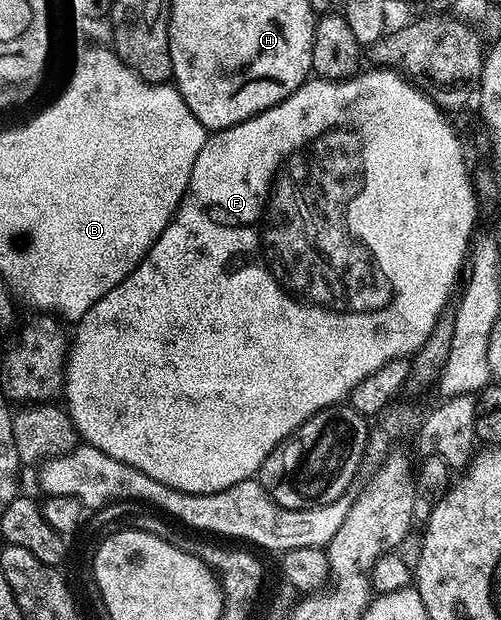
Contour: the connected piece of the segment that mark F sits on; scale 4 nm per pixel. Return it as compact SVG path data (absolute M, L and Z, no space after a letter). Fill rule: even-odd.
M368 70L353 76L350 80L322 80L320 78L310 78L294 90L283 102L271 106L266 112L261 112L258 116L252 116L242 124L236 124L230 128L223 128L214 131L208 137L195 160L195 166L191 170L189 188L185 192L185 197L181 200L181 205L177 208L173 221L159 234L159 238L151 246L151 250L141 259L139 266L115 290L103 294L83 318L76 321L75 328L77 333L72 333L71 343L67 348L67 359L65 362L65 386L63 389L63 400L67 405L69 417L73 419L73 424L77 428L78 437L88 447L99 450L115 462L123 462L127 466L135 466L147 478L155 478L155 482L163 482L163 486L171 486L180 492L190 492L191 494L211 494L212 492L222 492L239 482L256 477L260 473L263 462L276 450L277 445L285 443L290 436L296 432L304 420L310 420L316 412L323 411L324 408L331 408L340 405L349 395L349 391L359 382L363 382L379 366L391 362L391 358L396 356L408 357L416 354L427 342L427 338L435 330L435 326L441 321L442 316L446 315L449 304L449 295L453 292L453 287L457 284L457 275L467 264L467 257L471 251L471 241L474 239L473 223L477 220L477 198L473 194L473 184L469 181L469 172L465 169L465 152L461 149L461 144L457 141L457 136L453 133L453 128L449 125L450 117L438 108L435 102L431 102L421 93L420 88L409 83L404 76L398 75L392 70Z

